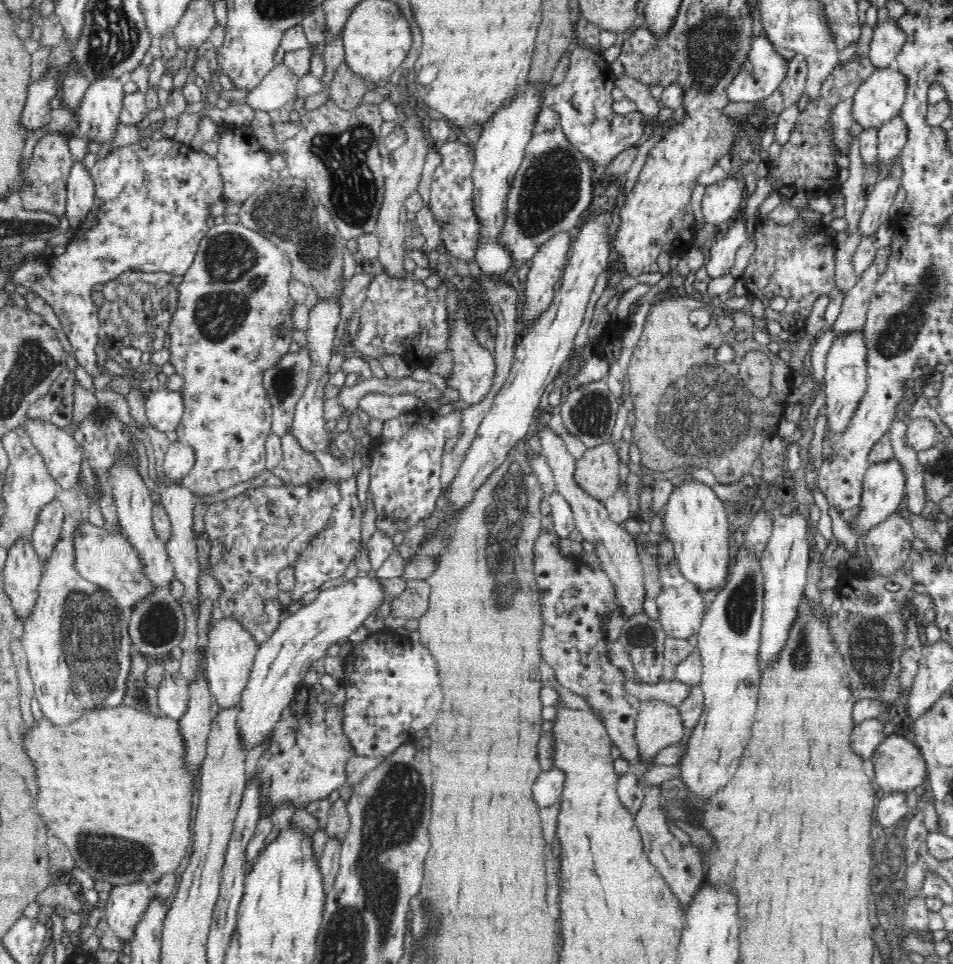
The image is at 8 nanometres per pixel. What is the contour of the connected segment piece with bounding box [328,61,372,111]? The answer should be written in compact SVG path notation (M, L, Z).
M339 61L328 84L329 98L341 109L352 110L361 104L362 97L372 86L357 76L346 62Z

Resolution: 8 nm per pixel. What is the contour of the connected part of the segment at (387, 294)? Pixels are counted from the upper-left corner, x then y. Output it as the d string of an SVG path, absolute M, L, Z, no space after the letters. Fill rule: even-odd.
M404 271L403 277L391 277L386 272L374 275L359 310L354 348L372 360L397 354L410 366L427 369L436 354L449 348L447 290L444 283L437 289L428 288L409 271Z

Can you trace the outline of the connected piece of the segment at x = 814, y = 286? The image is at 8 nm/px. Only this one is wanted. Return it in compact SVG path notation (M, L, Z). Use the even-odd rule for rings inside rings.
M797 217L793 223L788 226L781 226L766 218L765 221L759 221L754 240L756 240L756 248L751 254L749 261L740 277L744 286L751 292L755 298L759 298L768 308L768 300L773 296L783 296L787 301L787 308L781 312L767 309L765 318L780 322L784 330L788 330L795 335L803 332L807 318L812 310L814 302L818 296L822 294L830 294L834 288L834 237L828 233L826 227L820 227L814 223Z

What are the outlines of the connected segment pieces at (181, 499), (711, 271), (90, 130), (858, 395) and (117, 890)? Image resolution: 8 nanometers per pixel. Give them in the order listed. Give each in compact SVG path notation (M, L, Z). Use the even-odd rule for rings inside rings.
M159 477L156 486L158 486L158 494L161 496L160 502L166 509L168 516L170 516L170 523L172 523L170 538L165 543L167 554L174 567L175 578L184 585L185 594L189 598L191 606L198 610L202 600L198 591L200 568L198 563L198 544L196 544L194 531L192 530L192 509L199 502L199 497L192 495L185 487L178 490L176 487L168 486Z
M740 218L731 221L723 238L714 239L709 249L708 263L704 269L711 279L720 278L730 272L734 265L736 250L746 242L748 228Z
M108 78L90 84L75 111L79 126L77 134L86 138L88 142L98 142L98 144L110 146L120 122L120 110L125 96L123 85L119 79Z
M852 331L843 335L834 337L833 343L827 354L825 361L825 406L826 416L828 418L827 428L833 431L833 434L842 434L852 416L858 408L858 403L862 400L867 391L867 360L866 343L864 343L863 331Z
M136 882L134 884L124 883L112 888L109 892L109 898L103 907L106 911L104 919L118 939L121 941L130 941L134 937L136 926L140 923L144 912L147 912L151 898L152 886L145 882Z

